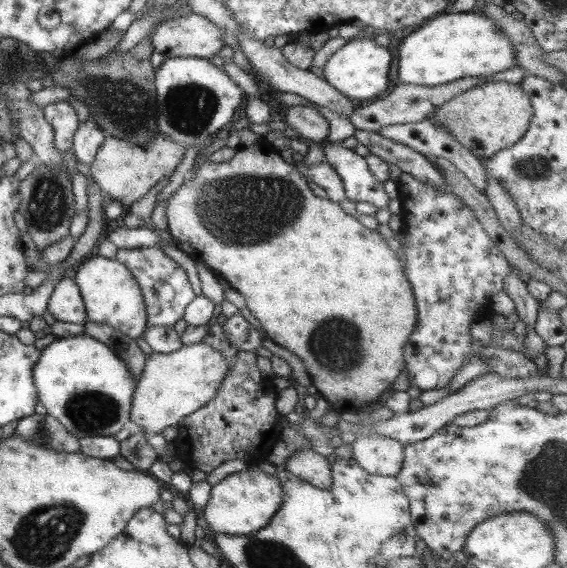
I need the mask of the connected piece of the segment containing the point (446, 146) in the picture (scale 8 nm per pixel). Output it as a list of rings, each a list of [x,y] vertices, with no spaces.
[[[426,118],[416,122],[413,126],[394,124],[388,127],[381,127],[381,130],[377,134],[383,136],[384,139],[406,145],[421,155],[447,159],[457,171],[461,172],[471,182],[473,187],[477,188],[484,195],[484,189],[487,188],[487,177],[485,177],[486,173],[483,165],[481,165],[481,161],[469,152],[469,150],[463,148],[443,125],[432,123],[430,119]]]

